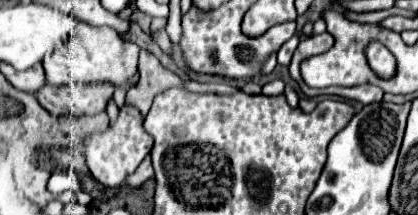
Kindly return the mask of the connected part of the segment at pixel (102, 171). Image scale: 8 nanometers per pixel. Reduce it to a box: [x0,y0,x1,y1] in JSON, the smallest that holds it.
[85,104,153,188]

